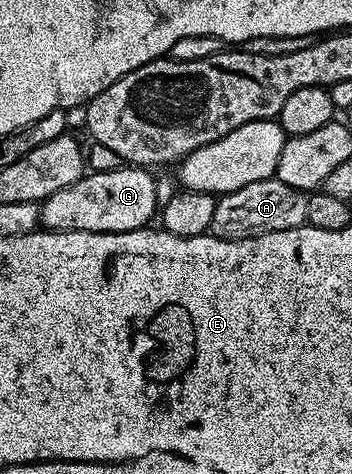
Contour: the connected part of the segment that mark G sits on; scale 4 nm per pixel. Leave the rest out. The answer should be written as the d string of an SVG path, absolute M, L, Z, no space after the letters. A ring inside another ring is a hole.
M144 167L104 169L101 173L89 172L70 187L54 191L40 205L40 223L45 230L94 231L95 233L125 233L145 228L157 216L155 197L156 177Z

